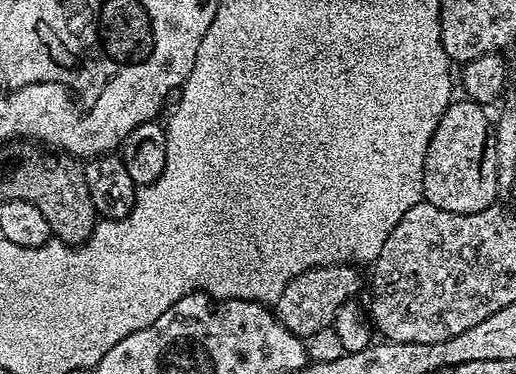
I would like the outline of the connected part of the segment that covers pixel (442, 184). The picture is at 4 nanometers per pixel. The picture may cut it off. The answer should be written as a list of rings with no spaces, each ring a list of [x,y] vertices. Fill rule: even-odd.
[[[454,100],[449,103],[447,112],[443,112],[443,116],[431,136],[431,144],[427,148],[427,160],[423,168],[423,198],[424,201],[435,204],[435,208],[443,208],[447,212],[470,214],[488,210],[496,203],[493,201],[499,197],[497,157],[495,156],[491,118],[489,122],[485,113],[487,113],[486,107],[468,100]]]

